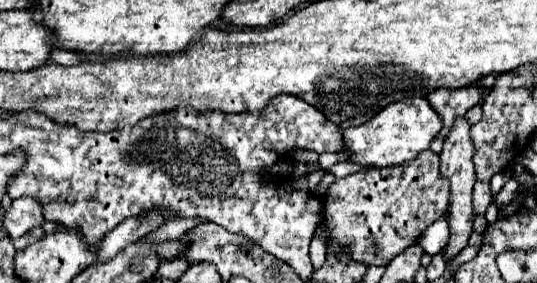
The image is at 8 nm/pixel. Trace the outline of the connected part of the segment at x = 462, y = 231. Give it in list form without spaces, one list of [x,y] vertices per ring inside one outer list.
[[[458,117],[452,125],[452,129],[448,131],[446,139],[444,139],[444,149],[440,153],[440,171],[444,177],[450,179],[450,207],[448,207],[448,225],[450,225],[450,241],[446,245],[446,255],[448,259],[452,259],[454,255],[458,255],[464,245],[468,243],[468,237],[472,235],[472,187],[476,183],[476,175],[474,175],[474,163],[472,157],[476,153],[476,147],[470,139],[470,123],[466,117]]]

